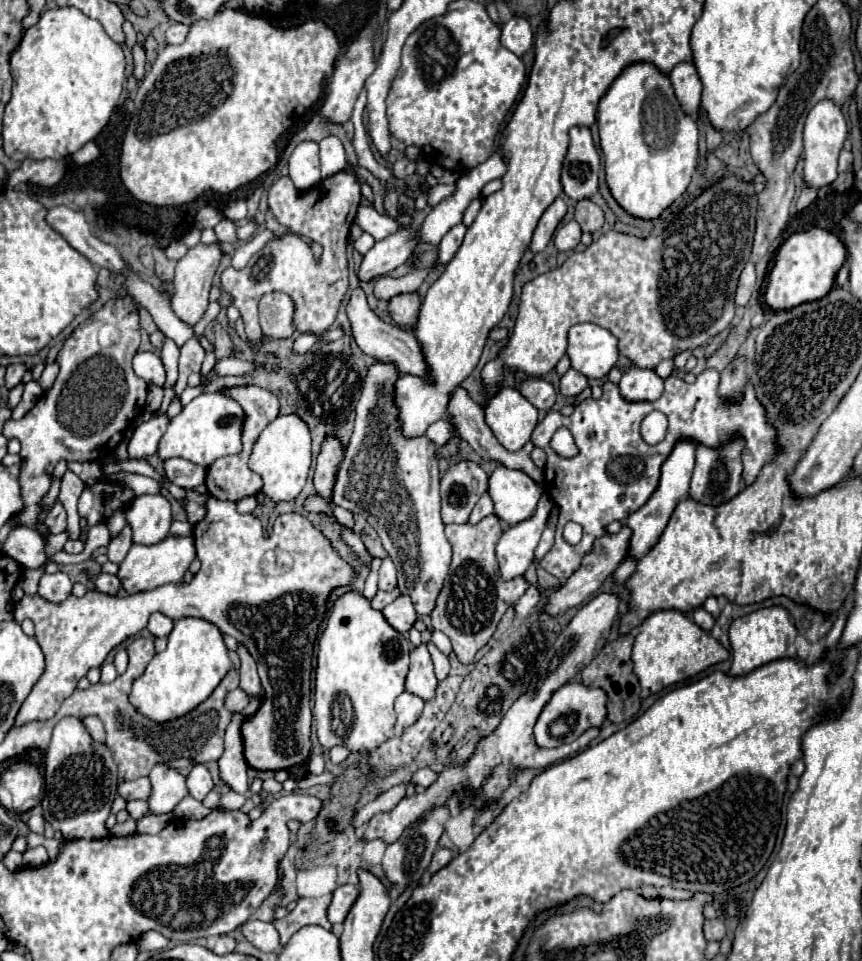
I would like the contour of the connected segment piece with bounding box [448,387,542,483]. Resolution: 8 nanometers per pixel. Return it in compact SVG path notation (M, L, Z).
M458 387L458 389L456 389L456 395L452 395L452 399L450 399L450 403L448 403L448 415L452 417L452 421L454 421L456 429L458 429L458 435L460 435L464 441L468 441L470 447L472 447L484 461L498 461L500 465L504 465L504 467L508 467L508 469L524 471L524 473L526 473L528 477L532 477L536 483L542 481L542 469L538 469L538 467L532 463L532 459L530 459L532 443L528 443L526 447L522 447L518 453L506 451L506 449L498 443L498 439L494 437L492 429L486 427L486 421L484 421L484 409L482 409L478 403L474 403L462 387Z

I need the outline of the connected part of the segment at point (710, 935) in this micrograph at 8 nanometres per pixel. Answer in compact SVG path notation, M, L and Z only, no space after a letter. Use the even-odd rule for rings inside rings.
M706 919L704 921L704 937L708 941L712 941L712 939L722 941L724 935L726 935L726 927L724 927L724 923L720 919Z

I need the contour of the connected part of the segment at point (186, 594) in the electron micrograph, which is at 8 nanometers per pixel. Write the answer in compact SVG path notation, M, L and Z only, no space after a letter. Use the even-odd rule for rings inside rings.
M208 497L204 503L206 515L192 529L196 557L202 567L192 577L190 583L168 583L150 591L142 591L136 595L104 595L100 591L88 591L84 597L68 595L62 603L46 601L44 597L24 595L16 609L14 621L22 623L30 619L36 629L36 641L46 657L46 667L34 689L26 697L16 717L16 725L24 725L34 719L52 719L60 709L62 701L72 695L78 681L86 677L90 667L100 667L106 655L128 637L142 631L152 613L164 613L172 621L182 617L202 617L212 621L222 629L222 633L234 637L242 643L252 659L258 665L258 675L262 681L264 697L260 709L248 717L242 727L244 741L244 759L250 767L258 771L278 771L288 769L292 765L304 763L312 755L312 739L310 739L310 673L312 673L312 655L314 643L318 635L318 627L326 615L326 601L332 589L350 585L356 579L354 567L350 567L338 551L332 547L330 539L316 529L306 515L288 513L280 515L272 537L264 537L262 523L254 515L240 515L234 503L220 501L216 497Z

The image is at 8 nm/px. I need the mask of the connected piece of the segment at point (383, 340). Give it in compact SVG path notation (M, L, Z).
M356 287L350 303L348 303L348 319L352 323L352 331L354 331L354 339L358 343L358 347L370 355L372 359L378 361L386 361L396 365L400 371L408 371L412 375L420 375L420 371L424 371L424 359L420 359L420 343L416 343L416 335L414 333L406 333L394 325L384 323L366 303L366 295L362 291L362 287Z

